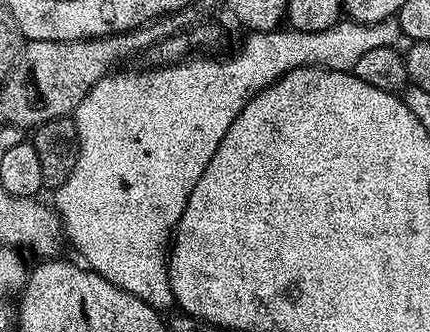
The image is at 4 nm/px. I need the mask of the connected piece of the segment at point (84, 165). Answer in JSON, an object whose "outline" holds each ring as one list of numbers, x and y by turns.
{"outline":[[392,17,369,24,353,20,342,20,339,21,338,25,328,28,324,32,300,32,289,28,279,28,250,32,245,36,247,38,243,40,242,47,235,54,228,55,226,59,194,58,195,56,190,56,173,64,154,66,149,68,150,70,138,70,135,74,111,72,95,84,92,92,88,92,88,96,84,96,84,100,80,100,80,104,74,109,72,115,76,124,78,139,80,140,80,152,76,160,76,168,72,168,72,176,68,176,68,180,64,180,64,184,53,191,54,199,52,199,52,205,58,211,58,217,62,220,65,237,68,239,69,245,71,242,78,249,79,256,77,255,77,257,89,269,95,270,100,277,111,282,116,288,144,300,153,310,159,312,166,312,169,306,173,307,175,305,172,284,170,283,170,267,168,265,168,247,172,242,172,231,177,227,180,216,184,216,184,208,188,204,188,196,192,196,192,188,196,188,196,180,200,180,200,176,204,176,204,168,208,168,208,160,212,160,212,156,216,156,216,148,220,148,220,140,224,140,224,132,228,132,232,120,236,120,236,116,240,116,240,112,244,112,244,104,248,104,248,100,255,98,261,90,268,88,276,80,283,78,288,72,299,70,305,66,320,66,328,70,345,70,347,72,353,71,359,65,362,56,367,55,368,52,372,52,376,48,393,47,397,43,397,38,401,39,403,37,403,32,397,17]]}

